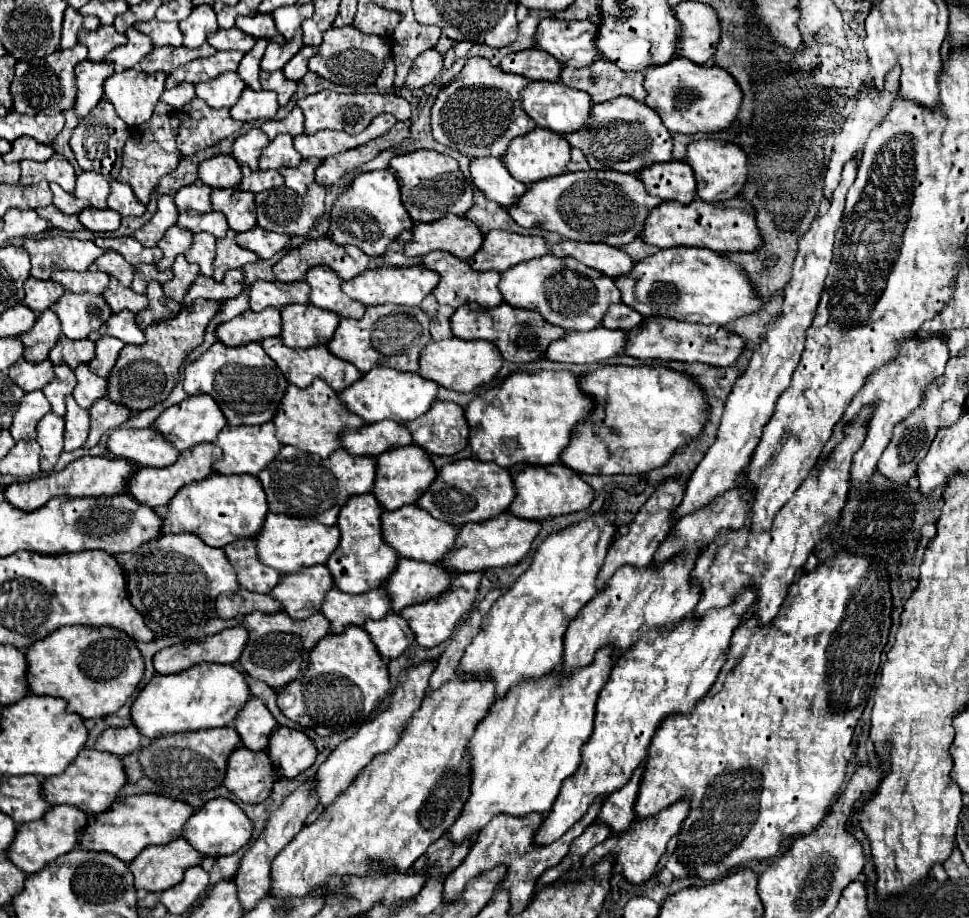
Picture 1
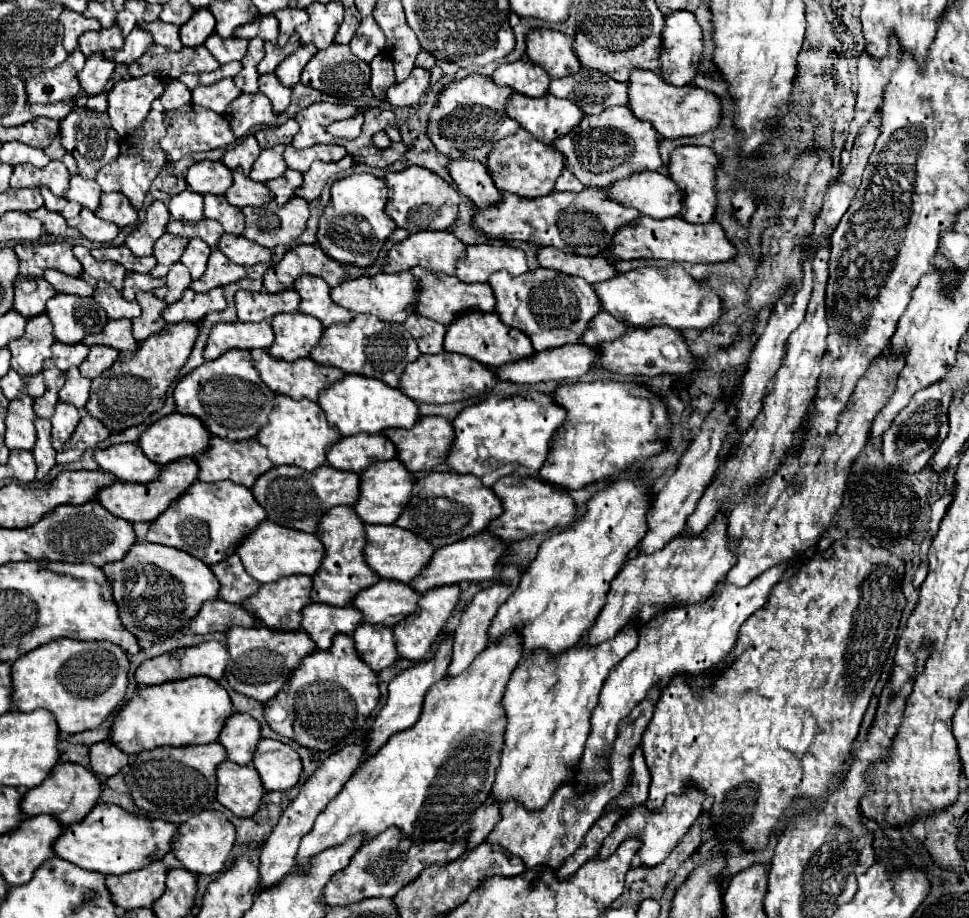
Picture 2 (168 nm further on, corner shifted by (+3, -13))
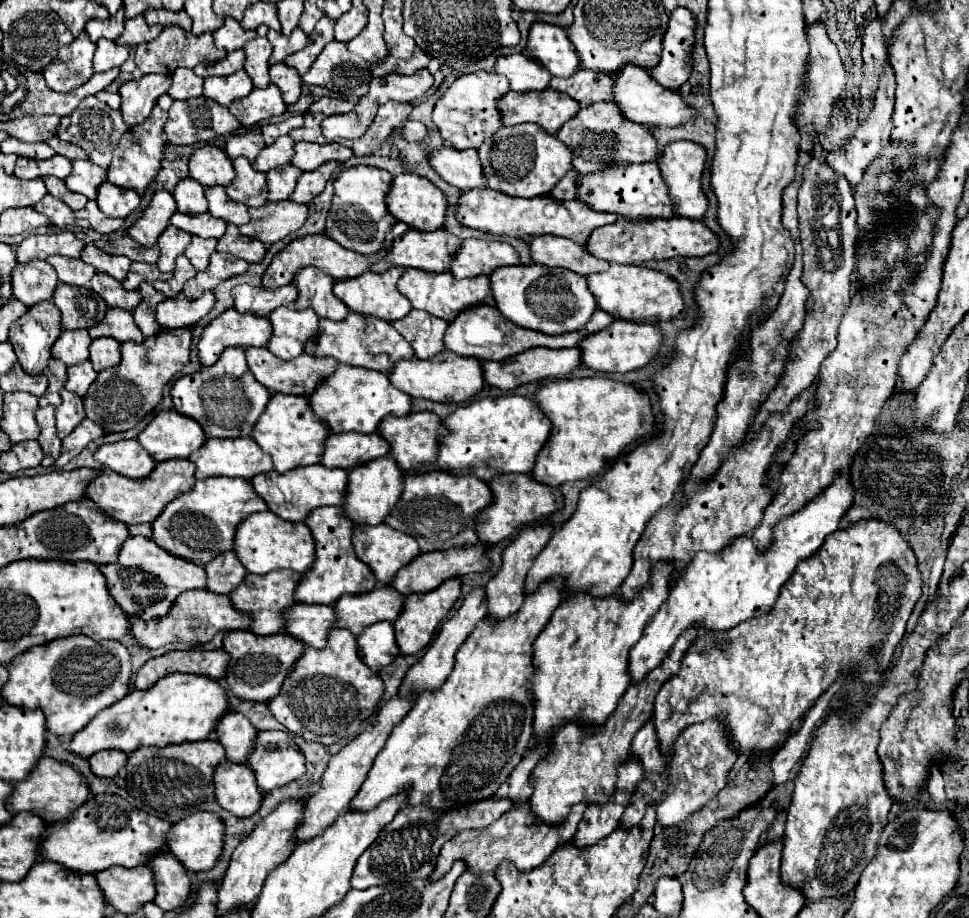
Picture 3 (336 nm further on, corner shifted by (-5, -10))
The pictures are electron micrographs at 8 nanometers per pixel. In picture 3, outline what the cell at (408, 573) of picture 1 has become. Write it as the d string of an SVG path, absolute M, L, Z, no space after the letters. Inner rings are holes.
M379 586L365 596L341 596L333 606L333 626L347 628L355 636L359 636L367 626L375 622L393 622L397 618L397 612L401 612L403 600L405 598L397 594L397 590L393 590L391 586Z

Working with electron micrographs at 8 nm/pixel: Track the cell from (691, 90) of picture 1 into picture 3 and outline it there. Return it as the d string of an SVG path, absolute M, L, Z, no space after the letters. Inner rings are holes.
M627 64L625 68L617 72L617 80L613 88L613 102L619 106L621 114L627 120L643 124L643 126L679 126L695 116L695 110L689 108L675 90L661 88L661 84L657 84L647 74L647 70L637 68L633 64Z

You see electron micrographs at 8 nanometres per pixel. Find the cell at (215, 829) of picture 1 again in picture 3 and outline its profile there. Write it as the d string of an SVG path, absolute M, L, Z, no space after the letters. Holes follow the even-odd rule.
M195 812L177 824L171 826L167 834L167 846L171 854L191 872L201 872L201 870L211 870L215 868L221 850L223 850L223 838L225 838L225 826L217 814L211 812Z

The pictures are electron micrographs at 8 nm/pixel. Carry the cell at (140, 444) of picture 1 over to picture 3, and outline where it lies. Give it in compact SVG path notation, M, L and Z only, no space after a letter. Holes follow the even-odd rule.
M119 440L95 450L95 460L121 476L145 478L155 468L155 460L137 444L137 440Z

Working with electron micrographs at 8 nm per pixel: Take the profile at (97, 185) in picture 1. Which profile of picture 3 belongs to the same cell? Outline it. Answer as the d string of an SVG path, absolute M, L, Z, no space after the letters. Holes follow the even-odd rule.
M73 160L73 172L65 178L65 184L73 192L85 194L89 200L97 198L97 188L105 182L107 172L89 160Z

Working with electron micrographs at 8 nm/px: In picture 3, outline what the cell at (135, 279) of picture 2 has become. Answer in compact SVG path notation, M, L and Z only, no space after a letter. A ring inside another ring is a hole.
M133 262L127 278L123 280L125 290L137 290L141 282L155 282L155 280L169 280L171 274L161 272L155 264L143 264L143 262Z

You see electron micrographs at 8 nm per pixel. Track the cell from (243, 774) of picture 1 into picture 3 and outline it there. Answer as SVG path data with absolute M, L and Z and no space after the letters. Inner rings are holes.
M223 762L213 776L213 784L217 804L237 818L253 816L259 810L263 794L249 766Z

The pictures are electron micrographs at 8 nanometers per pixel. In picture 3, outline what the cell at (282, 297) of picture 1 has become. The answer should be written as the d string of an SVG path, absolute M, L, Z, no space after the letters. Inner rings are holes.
M241 284L233 288L235 310L241 314L255 314L255 312L273 312L279 306L291 306L297 300L295 284L281 286L277 290L269 290L263 286L249 286Z

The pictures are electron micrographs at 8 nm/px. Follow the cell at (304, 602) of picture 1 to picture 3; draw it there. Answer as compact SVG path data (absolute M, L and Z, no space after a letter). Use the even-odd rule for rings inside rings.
M275 570L269 574L247 574L245 580L233 590L233 594L229 596L235 610L251 616L251 626L249 630L257 636L269 636L269 634L279 634L283 628L283 618L281 612L285 608L289 608L291 604L295 604L293 600L293 592L297 582L301 580L299 572L289 572L289 570Z

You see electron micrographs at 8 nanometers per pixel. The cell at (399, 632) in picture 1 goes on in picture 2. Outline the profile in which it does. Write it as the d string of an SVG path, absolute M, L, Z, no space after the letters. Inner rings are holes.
M363 623L353 633L353 641L355 641L357 653L361 655L361 659L375 673L383 671L385 667L391 667L399 659L395 639L393 639L393 631L385 625Z

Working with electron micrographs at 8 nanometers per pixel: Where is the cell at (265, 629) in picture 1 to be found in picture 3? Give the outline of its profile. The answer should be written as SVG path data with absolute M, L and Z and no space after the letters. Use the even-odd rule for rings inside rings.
M233 630L233 632L225 634L223 650L229 652L229 656L231 656L229 666L227 666L227 676L225 676L231 692L239 700L269 702L281 690L281 684L283 684L287 672L291 670L291 664L297 662L297 658L305 650L305 644L301 644L285 634L253 636L253 632L249 632L249 630Z

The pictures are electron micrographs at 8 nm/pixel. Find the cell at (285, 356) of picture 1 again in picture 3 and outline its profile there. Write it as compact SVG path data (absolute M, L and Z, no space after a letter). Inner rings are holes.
M245 348L245 358L247 358L247 366L253 372L255 380L265 384L265 388L269 388L271 392L281 392L281 394L299 394L309 398L313 394L313 390L335 372L337 368L337 360L333 358L313 358L307 354L301 354L293 360L281 360L277 356L273 356L267 348Z

